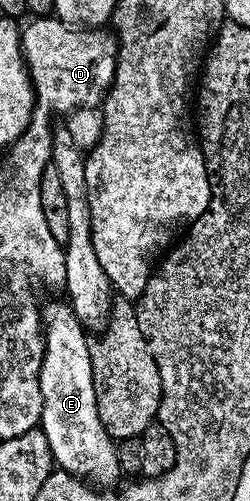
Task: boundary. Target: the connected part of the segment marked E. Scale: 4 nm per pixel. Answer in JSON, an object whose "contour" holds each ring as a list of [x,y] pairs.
{"contour":[[[62,299],[44,305],[43,324],[45,353],[39,374],[43,414],[39,427],[51,446],[53,463],[60,471],[82,477],[94,485],[116,485],[123,473],[117,457],[117,444],[109,437],[99,418],[89,357],[91,344],[88,339],[85,341],[86,329],[75,318],[72,306]]]}

